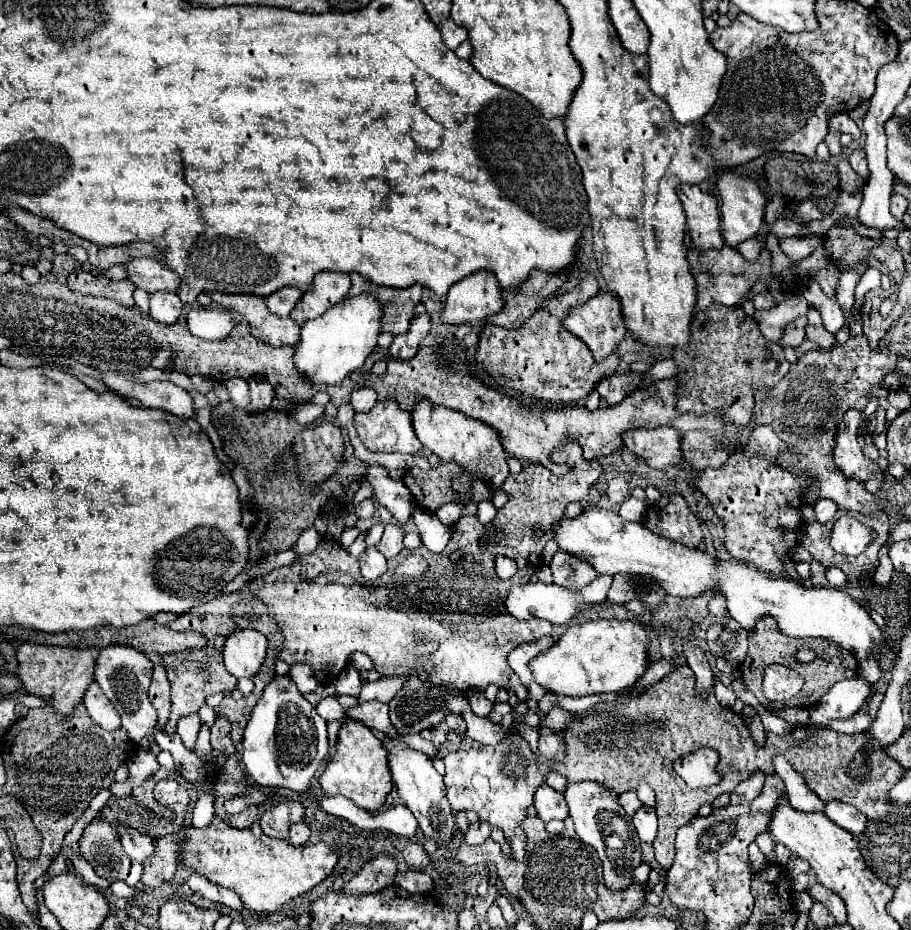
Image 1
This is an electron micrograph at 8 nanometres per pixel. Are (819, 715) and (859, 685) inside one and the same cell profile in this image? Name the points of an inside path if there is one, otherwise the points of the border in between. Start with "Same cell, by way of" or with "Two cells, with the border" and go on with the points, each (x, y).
Same cell, by way of (833, 705)

